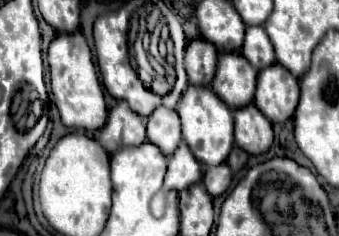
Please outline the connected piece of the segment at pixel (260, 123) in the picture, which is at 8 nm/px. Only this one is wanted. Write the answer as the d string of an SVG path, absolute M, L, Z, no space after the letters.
M244 106L244 110L234 110L234 138L240 148L248 154L264 154L274 140L272 124L256 106Z

